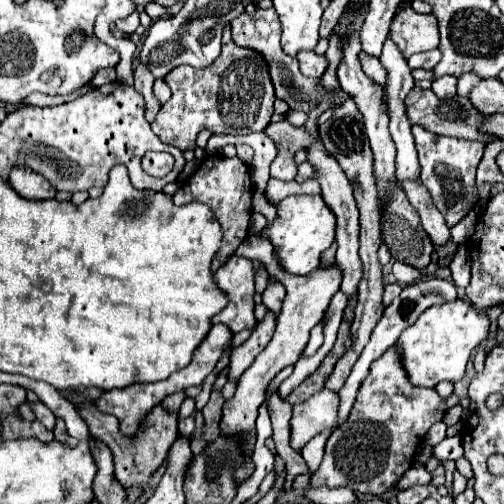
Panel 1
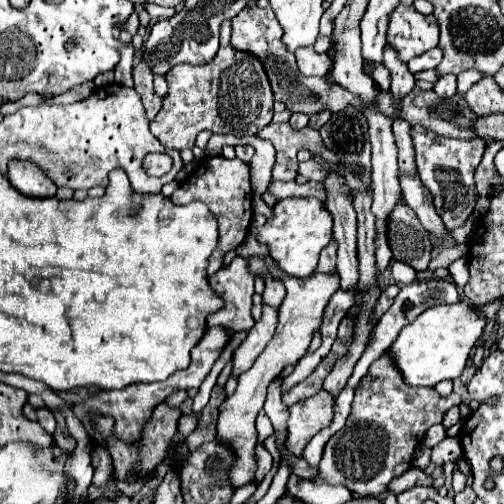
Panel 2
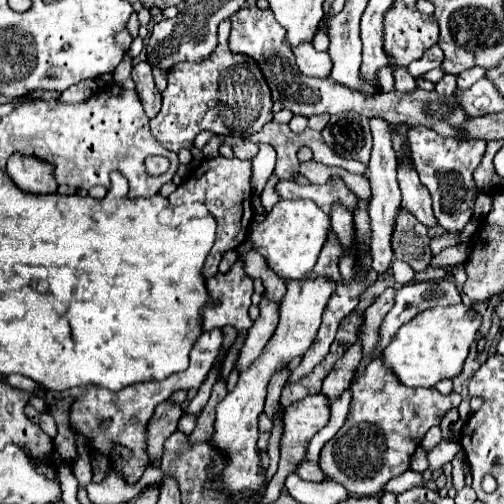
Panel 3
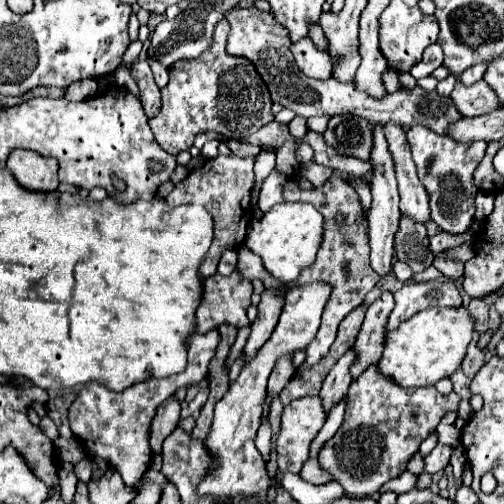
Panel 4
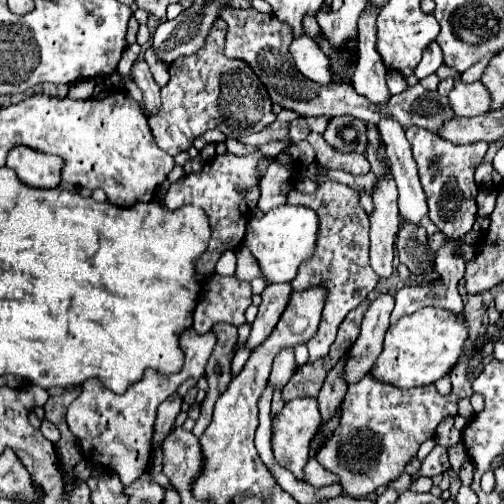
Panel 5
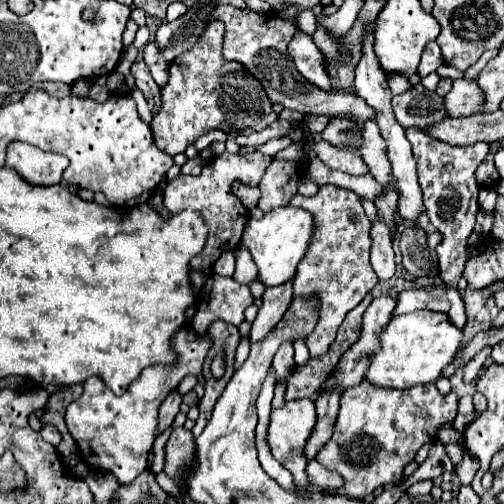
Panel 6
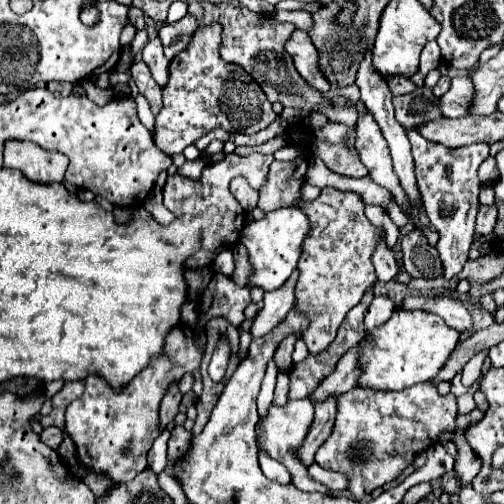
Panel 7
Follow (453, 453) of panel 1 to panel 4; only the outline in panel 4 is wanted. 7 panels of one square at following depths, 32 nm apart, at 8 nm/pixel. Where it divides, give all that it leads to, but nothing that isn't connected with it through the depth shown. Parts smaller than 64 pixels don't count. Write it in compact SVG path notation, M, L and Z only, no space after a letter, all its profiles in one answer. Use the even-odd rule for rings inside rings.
M438 444L428 456L426 456L426 468L424 472L430 472L430 474L436 474L440 470L444 470L450 462L450 456L454 452L454 446L448 446L448 444Z

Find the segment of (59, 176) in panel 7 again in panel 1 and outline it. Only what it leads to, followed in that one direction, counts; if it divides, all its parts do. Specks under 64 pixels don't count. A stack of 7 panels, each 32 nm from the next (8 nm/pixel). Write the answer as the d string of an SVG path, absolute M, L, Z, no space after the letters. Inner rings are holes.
M14 168L8 182L26 200L50 200L56 196L56 190L48 184L48 180L44 180L44 176L28 172L26 168Z

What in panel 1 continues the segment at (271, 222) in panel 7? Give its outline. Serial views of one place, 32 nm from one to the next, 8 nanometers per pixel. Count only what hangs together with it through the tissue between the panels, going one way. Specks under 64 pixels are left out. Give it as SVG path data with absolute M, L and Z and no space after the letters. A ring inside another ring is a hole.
M288 196L278 206L276 220L268 226L268 238L278 248L282 268L292 274L308 274L320 264L320 256L336 242L336 216L322 196Z

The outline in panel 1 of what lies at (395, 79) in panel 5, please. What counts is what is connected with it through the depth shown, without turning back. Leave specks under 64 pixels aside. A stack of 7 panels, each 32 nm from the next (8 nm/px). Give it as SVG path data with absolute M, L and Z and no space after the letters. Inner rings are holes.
M364 51L360 52L359 59L364 73L374 80L374 82L385 88L387 72L382 64L380 64L380 61L377 58L368 55Z

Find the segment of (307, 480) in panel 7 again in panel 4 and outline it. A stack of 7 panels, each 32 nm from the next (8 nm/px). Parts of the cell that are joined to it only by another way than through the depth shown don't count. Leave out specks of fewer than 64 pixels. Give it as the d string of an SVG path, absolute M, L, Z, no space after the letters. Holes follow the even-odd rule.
M306 396L290 402L282 412L282 430L278 436L278 470L298 474L304 458L304 450L312 438L324 426L328 414L320 396Z

